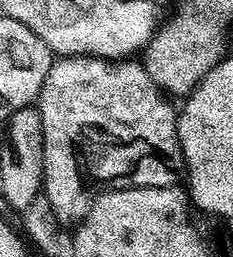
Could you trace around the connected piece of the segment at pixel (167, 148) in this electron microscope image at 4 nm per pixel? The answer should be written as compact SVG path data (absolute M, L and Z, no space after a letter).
M64 56L53 61L50 72L46 76L44 86L40 90L38 111L41 116L42 132L44 133L44 176L42 194L52 206L66 208L78 196L78 191L87 186L95 187L96 182L112 182L115 178L124 178L135 166L149 166L156 170L168 158L168 166L178 172L184 170L184 153L180 151L180 137L176 131L177 111L167 102L169 99L162 93L160 87L150 80L143 65L136 60L109 60L106 58L90 58L87 56Z

